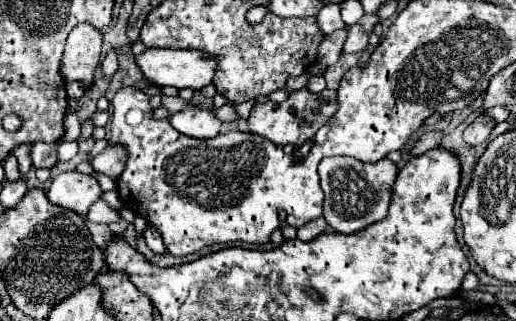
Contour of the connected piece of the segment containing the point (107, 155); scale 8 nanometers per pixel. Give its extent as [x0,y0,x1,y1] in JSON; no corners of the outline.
[91,144,127,180]

